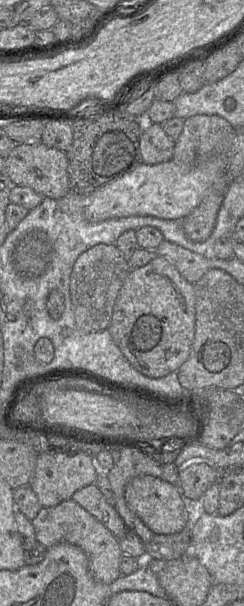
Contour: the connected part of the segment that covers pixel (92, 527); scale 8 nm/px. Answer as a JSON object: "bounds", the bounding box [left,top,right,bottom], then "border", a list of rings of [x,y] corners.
{"bounds":[31,499,123,584],"border":[[[72,499],[56,506],[41,508],[31,521],[36,540],[46,548],[56,544],[69,543],[81,548],[89,560],[89,569],[95,580],[111,584],[121,577],[120,560],[123,555],[119,540],[94,516]]]}

